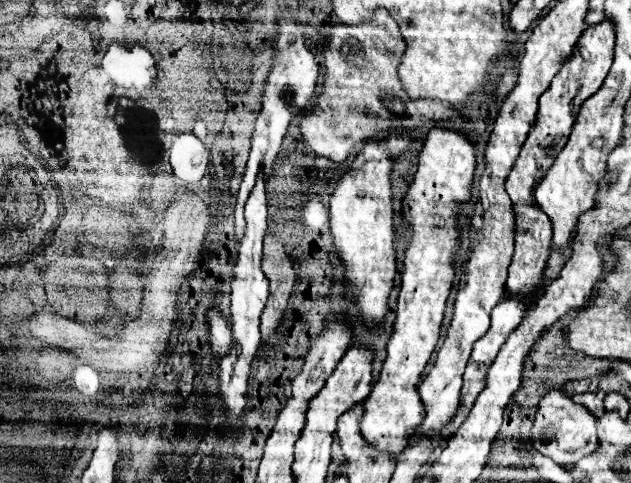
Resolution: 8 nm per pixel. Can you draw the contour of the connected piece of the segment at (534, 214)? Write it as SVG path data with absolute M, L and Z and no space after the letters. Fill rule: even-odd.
M604 19L600 23L588 25L578 39L574 53L564 59L560 65L560 71L552 79L548 91L540 97L540 107L538 107L538 117L536 117L536 127L528 133L528 139L506 179L506 193L512 199L512 211L516 219L516 229L514 229L514 255L508 267L508 279L506 279L506 293L508 295L524 295L524 299L534 299L540 283L544 281L544 271L548 267L548 255L552 247L552 225L548 215L536 207L536 199L532 195L536 183L544 179L552 163L556 161L556 155L562 151L562 147L568 141L568 135L572 131L572 125L576 121L576 115L580 111L580 105L594 95L602 83L604 77L612 65L612 55L614 55L614 27L612 19Z

